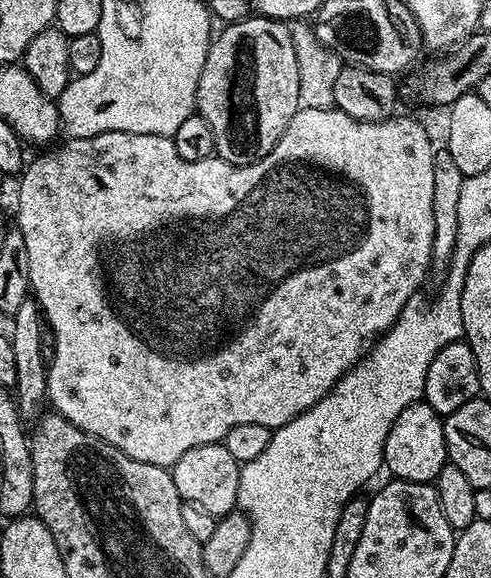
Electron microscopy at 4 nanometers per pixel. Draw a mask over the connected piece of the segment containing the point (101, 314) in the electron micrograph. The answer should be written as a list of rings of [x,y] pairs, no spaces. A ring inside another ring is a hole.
[[[299,108],[299,110],[298,110],[298,113],[297,113],[297,114],[296,114],[296,115],[292,115],[292,123],[288,123],[288,127],[287,127],[287,128],[286,128],[286,130],[285,130],[285,131],[284,131],[284,135],[280,135],[280,139],[279,139],[279,140],[278,140],[278,142],[277,142],[277,143],[276,143],[276,147],[272,147],[272,151],[268,151],[268,155],[264,155],[264,159],[260,159],[260,160],[259,160],[259,161],[255,161],[255,162],[254,162],[254,164],[252,164],[252,165],[243,165],[243,166],[241,166],[241,167],[239,167],[239,166],[237,166],[237,165],[233,165],[233,164],[232,164],[232,163],[228,163],[228,162],[227,162],[227,161],[224,161],[224,160],[222,160],[222,158],[221,158],[221,157],[219,157],[219,156],[217,156],[217,155],[215,155],[215,156],[212,156],[212,157],[209,157],[209,158],[208,158],[208,159],[200,159],[200,160],[199,160],[199,161],[185,161],[185,160],[184,160],[184,159],[180,159],[180,155],[176,155],[176,147],[175,147],[175,146],[174,146],[174,139],[173,139],[173,137],[161,137],[161,136],[160,136],[160,135],[136,135],[136,134],[135,134],[135,133],[125,133],[125,132],[124,132],[124,131],[108,131],[108,132],[107,132],[107,133],[101,133],[101,134],[100,134],[100,135],[96,135],[96,136],[95,136],[95,137],[75,137],[75,138],[73,138],[73,139],[66,139],[66,140],[63,140],[63,142],[64,142],[64,143],[63,143],[63,145],[62,145],[62,146],[60,146],[60,147],[59,147],[59,149],[54,149],[54,150],[52,150],[52,151],[51,151],[51,153],[42,153],[42,154],[40,154],[40,155],[39,155],[39,157],[38,157],[38,158],[36,158],[36,159],[35,159],[35,161],[34,161],[34,162],[32,162],[32,163],[31,163],[31,165],[30,165],[30,162],[29,162],[29,164],[27,164],[27,165],[26,165],[26,166],[25,166],[25,168],[23,168],[23,170],[22,170],[22,172],[21,172],[21,174],[20,174],[20,180],[19,180],[19,181],[18,181],[18,182],[17,182],[17,184],[18,184],[18,183],[19,183],[19,185],[18,185],[18,221],[17,221],[17,217],[16,217],[16,227],[17,227],[17,228],[18,228],[18,229],[19,229],[19,230],[21,230],[21,232],[22,232],[22,233],[23,233],[23,235],[24,235],[24,242],[25,242],[25,246],[26,246],[26,247],[28,247],[28,256],[29,256],[29,266],[28,266],[28,275],[29,275],[29,276],[30,276],[30,293],[31,293],[31,294],[32,294],[32,297],[33,297],[33,300],[35,300],[35,301],[37,301],[37,303],[38,303],[38,308],[39,308],[39,309],[41,309],[41,311],[42,311],[42,315],[43,315],[43,318],[44,318],[44,321],[45,321],[45,324],[46,324],[46,325],[47,325],[47,326],[48,326],[48,329],[49,329],[49,332],[50,332],[50,329],[51,329],[51,331],[52,331],[52,332],[54,332],[54,353],[53,353],[53,349],[52,349],[52,356],[51,356],[51,357],[50,357],[50,358],[49,358],[49,361],[48,361],[48,372],[47,372],[47,375],[46,375],[46,396],[47,396],[47,398],[48,398],[48,401],[49,401],[49,404],[50,404],[50,405],[51,405],[51,406],[53,406],[53,408],[54,408],[54,409],[55,409],[55,410],[56,410],[56,412],[58,412],[58,413],[59,413],[59,414],[60,414],[60,416],[61,416],[61,417],[63,417],[63,418],[64,418],[64,419],[68,419],[68,420],[69,420],[69,421],[71,421],[71,423],[72,423],[72,424],[73,424],[73,425],[75,425],[75,426],[76,426],[76,427],[80,427],[80,431],[88,431],[88,435],[92,435],[92,436],[93,436],[93,437],[98,437],[98,438],[99,438],[99,439],[101,439],[101,440],[102,440],[102,441],[107,441],[107,443],[108,443],[108,444],[110,444],[110,445],[111,445],[111,446],[112,446],[112,447],[116,447],[116,448],[117,448],[117,449],[119,449],[119,450],[120,450],[120,451],[124,451],[124,455],[128,455],[128,456],[129,456],[129,457],[131,457],[131,458],[132,458],[132,459],[140,459],[140,463],[152,463],[152,464],[153,464],[153,465],[160,465],[160,466],[163,466],[163,467],[173,467],[173,465],[174,465],[174,464],[175,464],[175,463],[176,463],[176,459],[180,459],[180,455],[184,455],[184,451],[192,451],[192,447],[204,447],[204,446],[205,446],[205,445],[217,445],[217,444],[219,444],[219,443],[222,443],[222,442],[225,442],[225,440],[226,440],[226,436],[227,436],[227,435],[228,435],[228,431],[232,431],[232,427],[241,427],[241,426],[242,426],[242,424],[244,424],[244,423],[256,423],[256,424],[257,424],[257,425],[258,425],[258,426],[260,426],[260,427],[268,427],[268,428],[269,428],[269,429],[270,429],[270,430],[271,430],[271,431],[273,431],[273,430],[275,430],[275,429],[278,429],[278,428],[280,428],[280,427],[281,427],[281,425],[287,425],[287,423],[289,423],[289,422],[290,422],[290,421],[291,421],[291,420],[292,420],[292,419],[296,419],[296,415],[300,415],[300,414],[301,414],[301,413],[303,413],[303,412],[304,412],[304,411],[308,411],[308,410],[309,410],[309,409],[310,409],[310,408],[312,408],[312,406],[313,406],[313,405],[315,405],[315,404],[316,404],[316,403],[320,403],[320,399],[324,399],[324,395],[328,395],[328,394],[329,394],[329,393],[330,393],[330,392],[331,392],[331,391],[332,391],[332,387],[333,387],[333,386],[334,386],[334,385],[335,385],[335,384],[336,384],[336,382],[337,382],[337,381],[339,381],[339,379],[341,379],[341,378],[342,378],[342,377],[343,377],[343,375],[345,375],[345,374],[346,374],[346,373],[347,373],[347,372],[348,372],[348,370],[350,370],[350,368],[351,368],[351,367],[353,367],[353,365],[355,365],[355,364],[356,364],[356,362],[358,362],[358,360],[360,360],[360,359],[361,359],[361,357],[363,357],[363,356],[364,356],[364,354],[365,354],[365,352],[366,352],[366,350],[367,350],[367,349],[369,349],[369,348],[370,348],[370,346],[371,346],[371,345],[373,345],[373,344],[374,344],[374,342],[375,342],[375,341],[377,341],[377,340],[378,340],[378,338],[379,338],[379,337],[381,337],[381,336],[382,336],[382,334],[383,334],[383,333],[385,333],[385,332],[386,332],[386,330],[387,330],[387,329],[391,329],[391,327],[392,327],[392,326],[393,326],[393,325],[394,325],[394,320],[396,320],[396,319],[397,319],[397,318],[398,318],[398,316],[400,316],[400,315],[401,315],[401,314],[402,314],[402,309],[403,309],[403,307],[405,307],[405,305],[406,305],[406,304],[407,304],[407,303],[409,303],[409,302],[410,302],[410,300],[411,300],[411,299],[412,299],[412,298],[413,298],[413,297],[415,297],[415,295],[416,295],[416,294],[417,294],[417,293],[418,293],[418,292],[419,292],[419,290],[421,290],[421,289],[418,289],[418,288],[420,288],[420,287],[421,287],[421,285],[422,285],[422,280],[424,280],[424,279],[425,279],[425,277],[426,277],[426,272],[428,272],[428,271],[429,271],[429,272],[431,272],[431,269],[432,269],[432,262],[431,262],[431,259],[430,259],[430,256],[431,256],[431,255],[432,255],[432,235],[433,235],[433,234],[434,234],[434,224],[433,224],[433,223],[432,223],[432,211],[433,211],[433,157],[434,157],[434,153],[435,153],[435,150],[436,150],[436,145],[435,145],[435,143],[434,143],[434,144],[433,144],[433,143],[432,143],[432,142],[430,142],[430,137],[429,137],[429,135],[428,135],[428,134],[426,134],[426,129],[425,129],[425,127],[424,127],[424,126],[422,126],[422,125],[421,125],[421,123],[420,123],[420,122],[418,122],[418,121],[413,121],[413,119],[412,119],[412,118],[410,118],[410,117],[401,117],[401,115],[395,115],[395,116],[393,116],[393,117],[387,117],[387,118],[386,118],[386,120],[384,120],[384,121],[354,121],[354,120],[353,120],[353,119],[352,119],[352,115],[344,115],[344,111],[340,111],[340,110],[339,110],[339,109],[336,109],[336,108],[332,108],[332,109],[303,109],[303,108]]]

